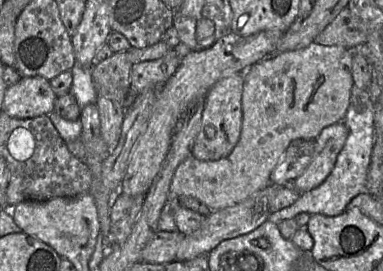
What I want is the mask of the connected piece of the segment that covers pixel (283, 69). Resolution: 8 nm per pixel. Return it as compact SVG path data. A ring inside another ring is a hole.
M315 42L303 49L286 51L281 53L273 53L259 62L249 67L243 75L243 92L242 92L242 127L238 143L232 152L224 158L216 161L200 161L192 155L188 156L176 169L169 192L169 200L171 198L179 198L180 196L190 196L204 203L211 211L218 211L227 207L234 206L254 193L264 189L270 184L270 176L281 158L283 157L289 144L296 139L315 140L320 132L327 126L343 122L350 101L351 89L354 85L352 79L352 55L353 53L342 46L324 46Z

